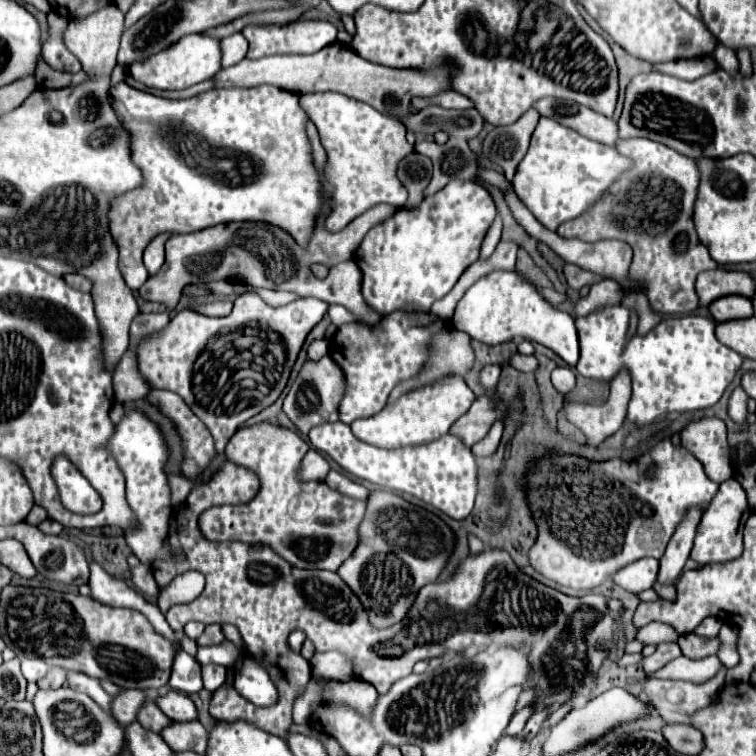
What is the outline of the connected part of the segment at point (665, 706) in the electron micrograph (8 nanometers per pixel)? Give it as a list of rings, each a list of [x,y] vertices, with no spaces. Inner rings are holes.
[[[725,667],[723,671],[705,681],[689,683],[677,679],[649,679],[645,685],[649,705],[659,711],[667,723],[691,723],[691,717],[709,705],[713,705],[723,689]]]

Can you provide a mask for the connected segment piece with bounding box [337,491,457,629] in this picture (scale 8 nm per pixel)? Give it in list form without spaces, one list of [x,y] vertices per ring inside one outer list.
[[[371,491],[369,501],[367,501],[367,519],[363,521],[363,527],[359,527],[359,537],[361,537],[359,547],[339,567],[337,573],[349,585],[349,589],[359,597],[369,617],[369,623],[377,629],[387,629],[399,623],[407,615],[407,611],[413,607],[417,599],[419,589],[429,583],[439,581],[441,573],[447,567],[451,551],[457,547],[457,537],[453,529],[441,517],[437,517],[435,513],[427,509],[411,505],[399,495],[393,495],[387,491]]]

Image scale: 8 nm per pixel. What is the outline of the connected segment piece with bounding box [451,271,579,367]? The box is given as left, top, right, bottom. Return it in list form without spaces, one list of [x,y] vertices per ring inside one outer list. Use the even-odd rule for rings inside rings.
[[[491,271],[473,283],[459,301],[451,323],[455,329],[461,329],[487,345],[499,345],[513,339],[529,339],[553,349],[569,367],[575,367],[579,359],[575,319],[569,313],[553,307],[537,291],[537,287],[517,271]]]

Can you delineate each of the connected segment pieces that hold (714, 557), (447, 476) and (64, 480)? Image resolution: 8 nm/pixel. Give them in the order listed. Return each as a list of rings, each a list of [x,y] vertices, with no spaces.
[[[734,477],[729,478],[719,485],[719,493],[713,499],[713,505],[703,511],[703,517],[697,527],[697,535],[691,549],[691,559],[701,565],[707,563],[721,563],[727,559],[735,559],[743,551],[743,525],[749,517],[749,503],[747,493],[741,483]]]
[[[335,421],[335,423],[323,423],[323,425],[313,427],[309,431],[309,440],[315,445],[317,451],[325,451],[343,471],[347,471],[359,479],[365,479],[365,481],[385,487],[389,491],[409,493],[433,507],[441,509],[443,513],[447,513],[453,519],[465,519],[472,512],[477,495],[477,461],[475,461],[475,455],[471,453],[471,449],[453,433],[447,433],[447,435],[439,437],[437,441],[431,441],[425,445],[411,445],[411,447],[403,447],[403,449],[377,449],[369,443],[359,441],[351,433],[349,425]]]
[[[59,455],[53,459],[51,477],[57,485],[61,505],[73,513],[97,513],[103,507],[101,495],[91,487],[91,483],[81,475],[69,457]]]

